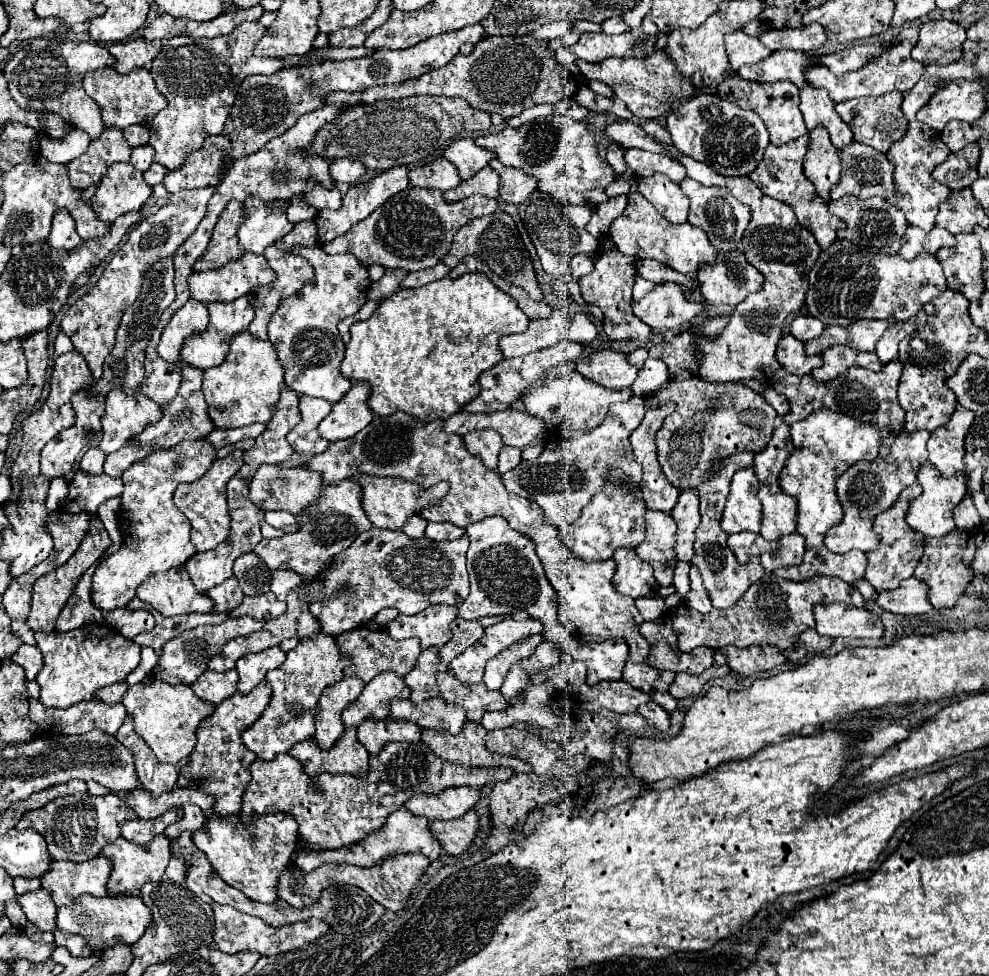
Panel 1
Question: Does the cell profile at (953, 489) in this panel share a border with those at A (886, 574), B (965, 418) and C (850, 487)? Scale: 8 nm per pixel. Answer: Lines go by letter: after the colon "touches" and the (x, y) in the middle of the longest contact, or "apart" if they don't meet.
A: touches (908, 523)
B: touches (940, 471)
C: touches (917, 468)

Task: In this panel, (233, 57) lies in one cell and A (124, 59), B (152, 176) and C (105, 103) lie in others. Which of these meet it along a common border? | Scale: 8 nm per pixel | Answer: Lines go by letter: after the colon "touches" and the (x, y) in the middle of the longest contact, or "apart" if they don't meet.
A: touches (156, 54)
B: touches (161, 164)
C: touches (160, 92)

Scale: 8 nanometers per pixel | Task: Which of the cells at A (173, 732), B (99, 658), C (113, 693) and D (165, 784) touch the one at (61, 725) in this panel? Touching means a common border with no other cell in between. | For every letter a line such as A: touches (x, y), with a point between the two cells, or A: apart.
A: touches (124, 706)
B: touches (57, 707)
C: touches (105, 702)
D: touches (121, 724)

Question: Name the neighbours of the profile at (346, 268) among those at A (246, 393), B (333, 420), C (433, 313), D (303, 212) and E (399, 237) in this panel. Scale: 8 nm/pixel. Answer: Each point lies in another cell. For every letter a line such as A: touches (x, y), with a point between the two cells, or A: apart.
A: touches (278, 360)
B: touches (343, 394)
C: touches (340, 365)
D: apart
E: touches (347, 253)

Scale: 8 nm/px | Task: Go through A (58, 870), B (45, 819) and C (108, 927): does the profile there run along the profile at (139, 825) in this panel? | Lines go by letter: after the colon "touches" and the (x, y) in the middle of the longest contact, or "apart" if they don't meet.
A: apart
B: touches (125, 820)
C: apart

